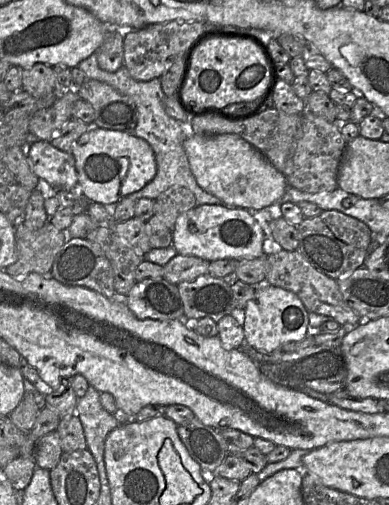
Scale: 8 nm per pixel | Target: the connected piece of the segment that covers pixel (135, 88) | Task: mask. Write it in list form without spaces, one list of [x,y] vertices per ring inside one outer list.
[[[93,53],[88,58],[82,60],[78,64],[78,67],[89,79],[107,83],[134,101],[138,113],[138,121],[134,135],[146,140],[153,149],[157,164],[157,172],[155,177],[141,190],[129,194],[127,199],[131,199],[133,201],[137,201],[140,198],[150,198],[156,200],[159,195],[166,191],[169,187],[182,186],[189,189],[194,194],[198,205],[225,205],[221,199],[206,192],[197,183],[191,171],[187,154],[183,147],[183,142],[188,136],[186,123],[181,123],[166,113],[164,109],[164,99],[166,96],[162,90],[160,78],[155,78],[149,81],[135,80],[130,76],[124,65],[116,72],[104,71],[99,67],[96,53]]]

